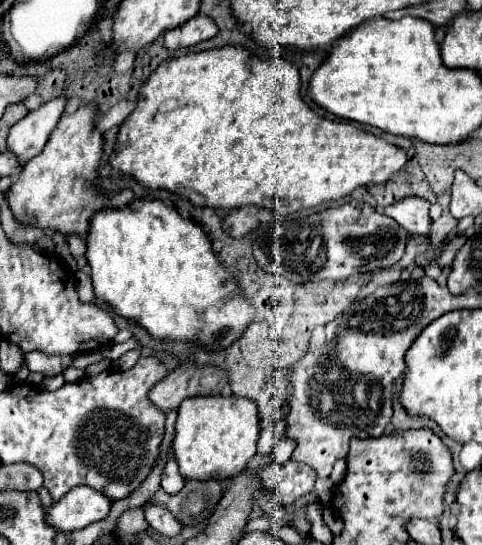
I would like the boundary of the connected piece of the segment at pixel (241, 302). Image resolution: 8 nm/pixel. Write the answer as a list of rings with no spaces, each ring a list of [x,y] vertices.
[[[133,199],[123,209],[97,211],[93,223],[89,223],[85,245],[95,297],[107,301],[117,315],[137,321],[157,339],[197,339],[207,349],[219,351],[235,343],[253,319],[253,307],[239,295],[233,275],[211,251],[211,241],[203,227],[157,199]]]

